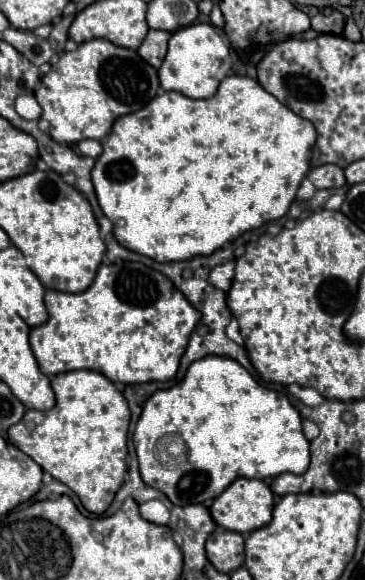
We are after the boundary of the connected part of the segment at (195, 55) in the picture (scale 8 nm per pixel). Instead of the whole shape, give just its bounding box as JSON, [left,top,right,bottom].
[159,23,231,99]

